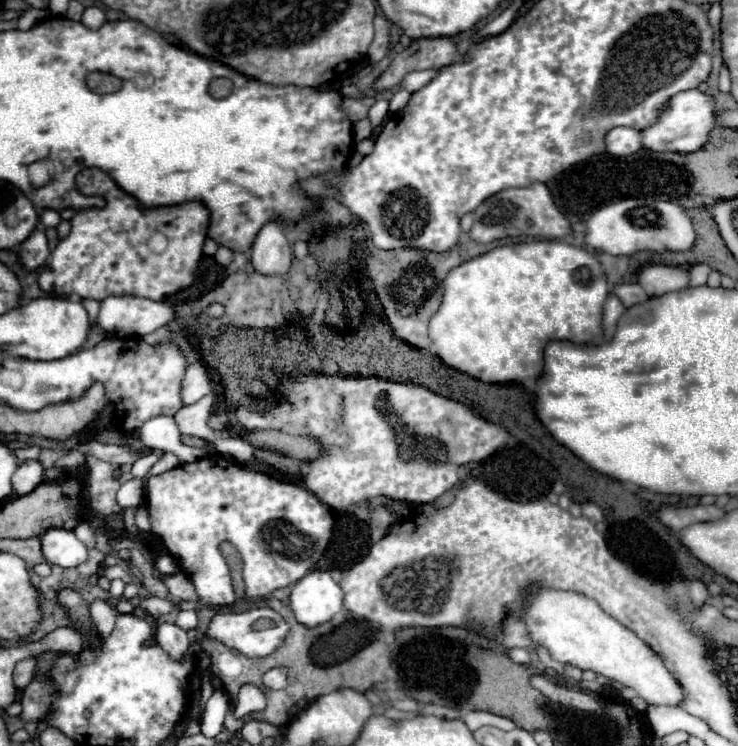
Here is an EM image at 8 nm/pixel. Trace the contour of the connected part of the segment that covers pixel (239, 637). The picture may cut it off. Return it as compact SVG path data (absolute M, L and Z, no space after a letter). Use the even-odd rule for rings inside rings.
M251 608L251 610L239 612L239 614L217 614L211 620L207 634L209 634L209 638L219 640L229 648L239 650L241 654L245 654L249 658L259 658L259 656L269 656L277 646L281 646L287 632L289 632L289 624L275 610Z

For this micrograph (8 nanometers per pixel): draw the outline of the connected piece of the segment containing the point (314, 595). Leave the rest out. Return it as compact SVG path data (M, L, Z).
M311 572L305 574L289 596L291 610L303 626L319 626L329 620L343 608L343 590L337 582L327 578L327 574Z

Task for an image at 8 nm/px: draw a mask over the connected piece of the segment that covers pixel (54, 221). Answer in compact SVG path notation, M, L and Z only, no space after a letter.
M52 209L44 210L40 215L40 222L46 228L57 227L61 221L60 214Z

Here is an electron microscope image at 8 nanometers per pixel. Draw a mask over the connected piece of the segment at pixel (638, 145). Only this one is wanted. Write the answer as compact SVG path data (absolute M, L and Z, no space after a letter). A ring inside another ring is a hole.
M613 128L605 142L607 152L613 156L629 156L643 150L643 142L639 142L639 132L635 128Z

